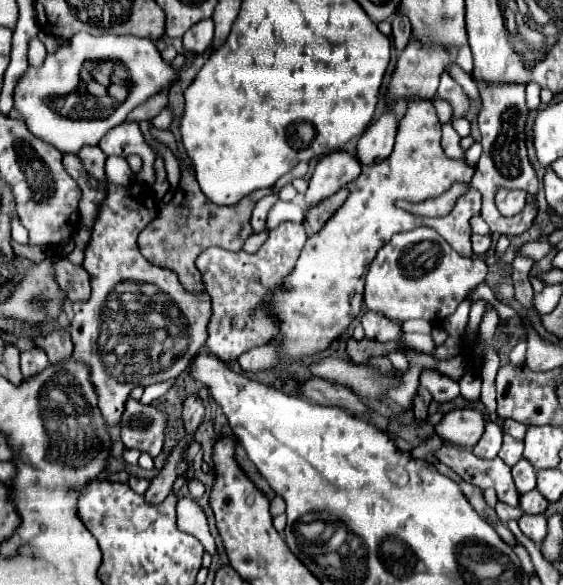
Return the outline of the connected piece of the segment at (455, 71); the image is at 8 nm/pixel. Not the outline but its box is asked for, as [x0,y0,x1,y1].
[446,62,480,99]

